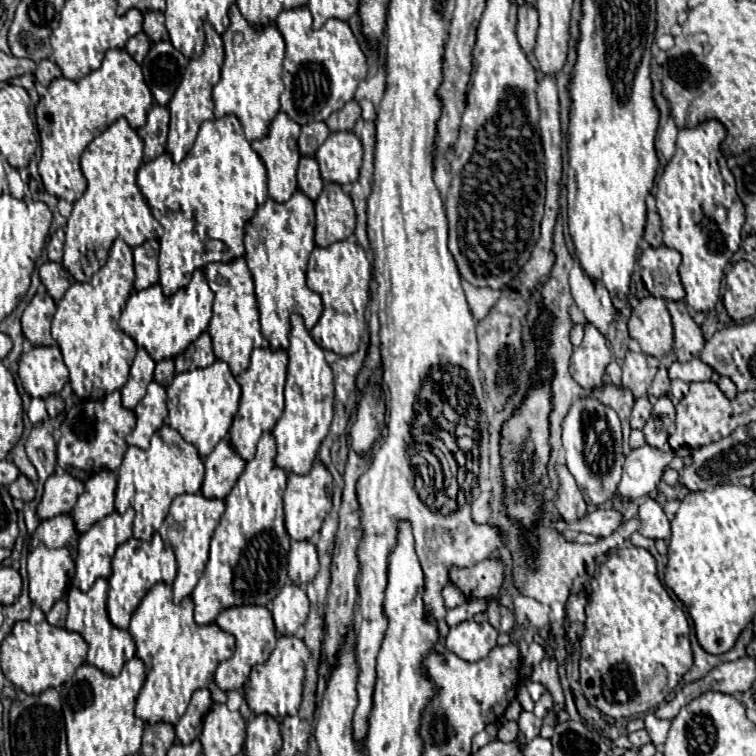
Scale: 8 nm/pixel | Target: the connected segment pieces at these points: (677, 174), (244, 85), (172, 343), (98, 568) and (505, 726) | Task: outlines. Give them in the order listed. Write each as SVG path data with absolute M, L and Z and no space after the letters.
M714 118L700 122L696 128L682 128L676 140L676 154L666 164L656 192L664 246L682 254L680 278L686 290L686 304L698 312L712 310L720 298L720 282L726 264L740 248L740 230L746 220L734 176L720 152L724 138L726 128Z
M236 4L230 6L230 26L222 34L226 60L222 66L220 82L212 90L214 98L214 116L236 114L244 126L246 140L252 142L256 138L264 138L268 132L268 124L280 110L280 94L284 90L282 84L282 60L284 60L284 38L280 36L276 24L266 24L262 28L252 26L238 10Z
M196 270L192 274L192 280L186 288L180 288L172 296L166 296L158 284L132 292L126 300L122 318L120 318L120 328L134 338L134 342L158 362L164 358L174 358L180 352L186 350L190 342L194 342L206 328L212 318L212 300L214 292L210 290L204 272Z
M128 508L128 512L120 514L120 512L112 512L106 518L102 518L100 522L96 522L90 530L86 530L84 534L80 534L78 540L78 556L76 556L76 576L74 576L74 586L78 586L82 592L86 592L96 578L110 578L110 562L112 556L116 552L116 548L126 542L128 538L132 538L132 508Z
M506 720L506 722L500 724L498 740L516 740L516 736L520 736L520 730L516 728L514 720Z

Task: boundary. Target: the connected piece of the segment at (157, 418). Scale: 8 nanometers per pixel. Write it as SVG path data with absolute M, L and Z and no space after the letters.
M148 384L146 396L140 400L140 404L134 408L138 424L134 432L126 438L128 444L138 446L142 450L148 450L150 438L156 430L160 430L166 424L168 418L168 408L166 408L166 388L162 384Z

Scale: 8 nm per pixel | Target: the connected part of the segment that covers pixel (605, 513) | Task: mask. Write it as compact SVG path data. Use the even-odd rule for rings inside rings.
M598 508L590 514L586 514L582 520L568 524L564 520L556 522L556 530L560 532L586 532L586 534L594 534L594 536L610 536L614 530L618 530L624 524L624 516L622 512L614 510L614 508Z

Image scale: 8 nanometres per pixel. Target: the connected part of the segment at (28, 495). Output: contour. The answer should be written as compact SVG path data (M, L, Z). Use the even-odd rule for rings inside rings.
M20 474L16 478L16 482L10 484L10 494L12 494L12 498L22 498L24 502L30 502L36 496L36 488L26 476Z

